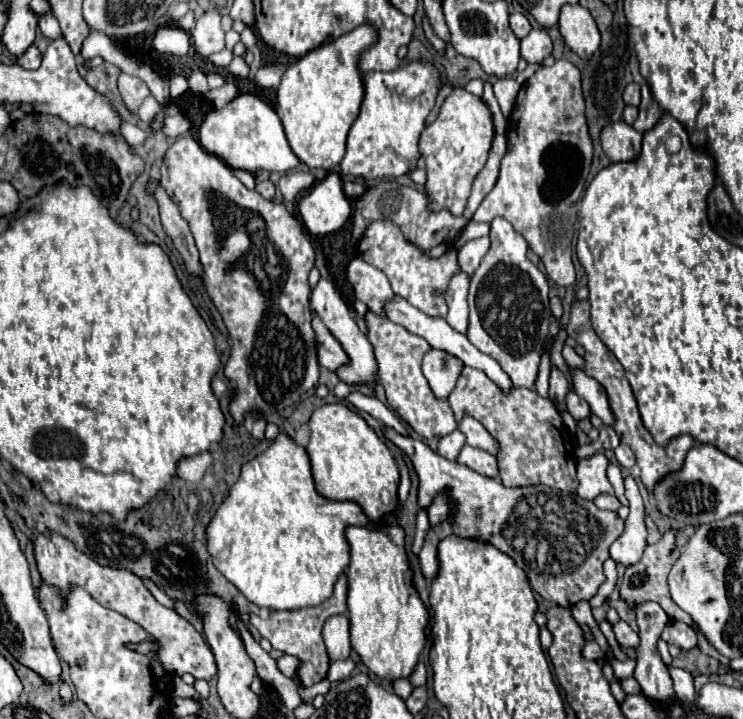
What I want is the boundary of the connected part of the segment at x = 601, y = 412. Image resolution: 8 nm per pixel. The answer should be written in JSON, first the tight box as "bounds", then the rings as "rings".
{"bounds":[570,369,614,425],"rings":[[[580,369],[570,371],[570,373],[572,373],[574,391],[590,405],[590,411],[594,415],[598,415],[604,425],[612,425],[614,423],[614,415],[612,415],[612,409],[610,409],[610,403],[608,403],[608,395],[606,395],[604,387],[598,381],[594,381],[592,377],[588,377]]]}

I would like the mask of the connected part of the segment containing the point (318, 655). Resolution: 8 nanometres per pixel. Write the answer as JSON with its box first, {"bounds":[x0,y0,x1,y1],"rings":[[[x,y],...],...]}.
{"bounds":[250,575,348,687],"rings":[[[340,575],[332,597],[328,597],[324,603],[320,603],[316,607],[294,609],[294,611],[274,611],[268,619],[260,619],[258,615],[250,615],[250,621],[256,625],[256,629],[260,631],[262,637],[270,639],[274,649],[280,649],[288,655],[296,655],[298,659],[302,659],[302,667],[298,669],[298,679],[302,685],[308,687],[308,685],[314,685],[326,677],[330,661],[328,661],[324,639],[322,639],[322,627],[328,617],[346,613],[346,597],[348,597],[348,577]]]}

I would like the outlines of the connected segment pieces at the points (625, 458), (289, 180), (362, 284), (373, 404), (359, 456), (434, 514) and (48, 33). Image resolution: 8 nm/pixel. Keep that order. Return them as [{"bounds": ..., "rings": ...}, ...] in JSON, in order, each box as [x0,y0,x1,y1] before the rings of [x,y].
[{"bounds":[616,445,636,469],"rings":[[[618,445],[616,447],[616,459],[618,459],[618,463],[622,465],[622,467],[626,467],[626,469],[632,469],[634,465],[636,465],[636,455],[634,455],[634,451],[628,447],[628,445]]]},{"bounds":[280,171,314,201],"rings":[[[290,171],[280,177],[280,191],[286,201],[294,201],[296,195],[304,189],[310,189],[314,183],[314,175],[310,171]]]},{"bounds":[346,257,396,317],"rings":[[[356,257],[348,265],[346,279],[354,287],[356,299],[364,301],[370,307],[370,311],[384,317],[384,303],[388,303],[388,299],[396,297],[388,283],[388,277],[380,269],[372,267],[364,259]]]},{"bounds":[348,393,406,435],"rings":[[[352,393],[352,395],[348,397],[348,401],[350,401],[356,409],[366,411],[366,413],[370,413],[372,417],[380,419],[386,427],[392,427],[394,431],[400,431],[400,435],[406,435],[406,427],[402,425],[402,421],[400,421],[384,403],[380,403],[376,397],[366,397],[366,395],[360,395],[360,393]]]},{"bounds":[306,403,398,521],"rings":[[[330,403],[316,409],[310,417],[310,443],[306,447],[312,461],[312,475],[320,495],[336,501],[356,501],[370,521],[396,509],[398,467],[386,443],[374,429],[346,403]]]},{"bounds":[428,495,452,525],"rings":[[[440,495],[440,499],[436,499],[436,503],[432,503],[432,507],[428,507],[430,525],[440,523],[440,519],[448,519],[448,515],[452,515],[452,503],[448,503],[448,499],[444,499],[444,495]]]},{"bounds":[38,11,62,39],"rings":[[[46,11],[44,15],[38,17],[38,27],[40,27],[42,35],[48,37],[48,39],[56,39],[56,37],[60,39],[60,37],[62,37],[62,33],[60,33],[60,25],[58,25],[56,17],[52,15],[52,11]]]}]

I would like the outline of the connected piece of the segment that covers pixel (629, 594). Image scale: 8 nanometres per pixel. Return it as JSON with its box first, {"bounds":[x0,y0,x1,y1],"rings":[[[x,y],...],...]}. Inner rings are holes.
{"bounds":[620,533,696,629],"rings":[[[664,533],[662,539],[654,545],[648,545],[646,551],[644,551],[644,557],[640,559],[640,563],[632,565],[626,569],[626,575],[624,575],[624,581],[620,585],[620,597],[630,605],[630,607],[636,607],[640,603],[646,603],[646,601],[654,601],[654,603],[660,603],[660,607],[666,611],[666,615],[672,619],[672,621],[682,621],[682,623],[688,623],[692,625],[694,629],[696,623],[692,621],[692,617],[688,613],[684,613],[670,597],[670,589],[668,589],[668,571],[670,567],[676,563],[676,559],[680,557],[680,549],[676,551],[676,539],[674,539],[674,533]]]}

